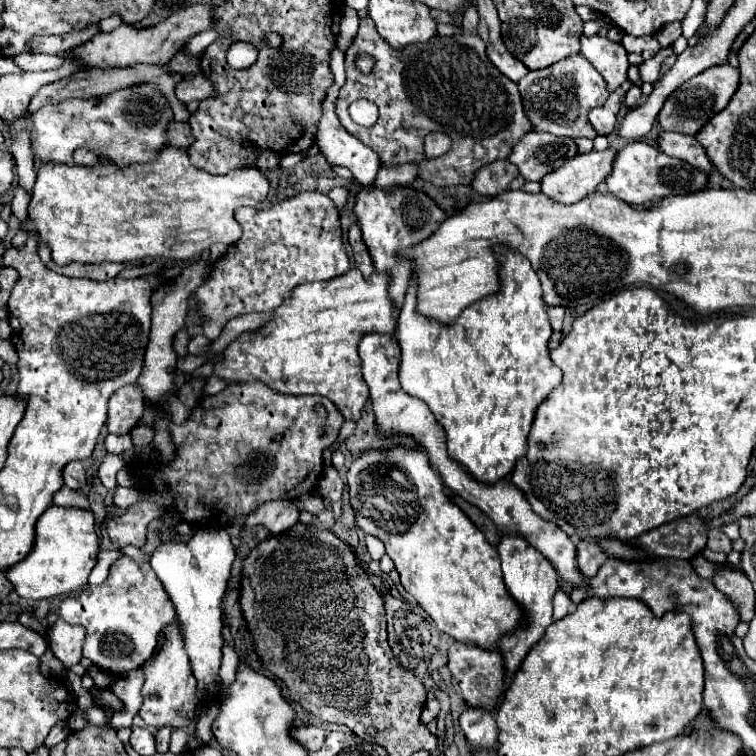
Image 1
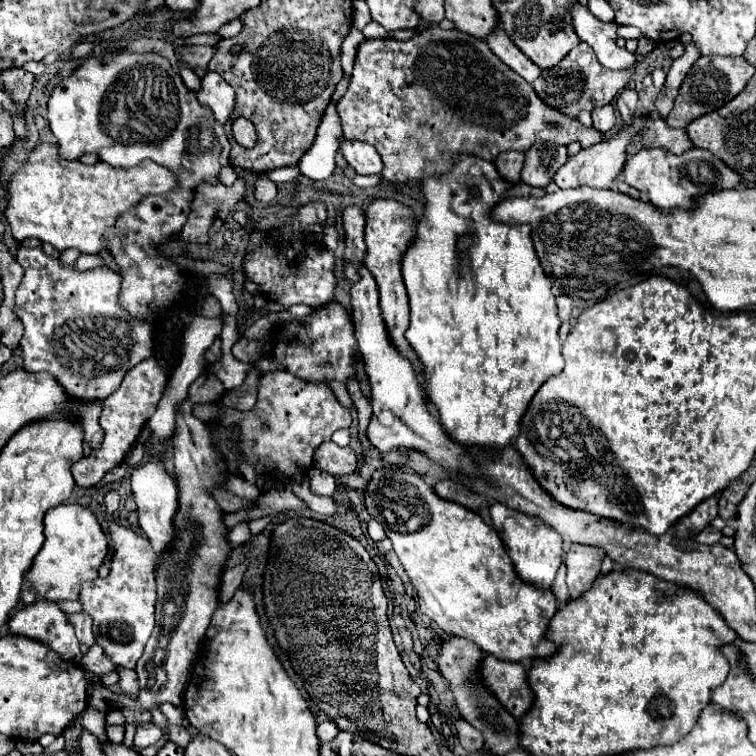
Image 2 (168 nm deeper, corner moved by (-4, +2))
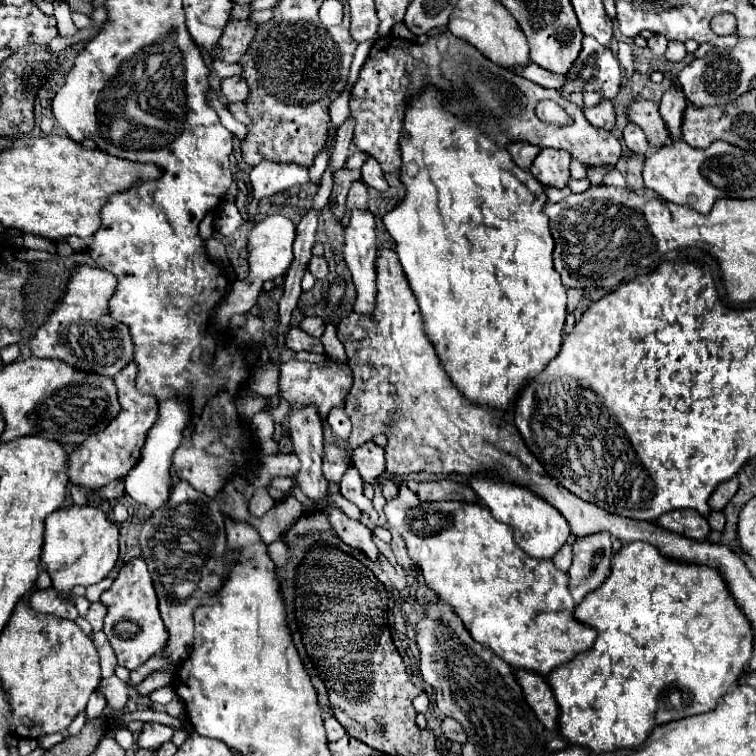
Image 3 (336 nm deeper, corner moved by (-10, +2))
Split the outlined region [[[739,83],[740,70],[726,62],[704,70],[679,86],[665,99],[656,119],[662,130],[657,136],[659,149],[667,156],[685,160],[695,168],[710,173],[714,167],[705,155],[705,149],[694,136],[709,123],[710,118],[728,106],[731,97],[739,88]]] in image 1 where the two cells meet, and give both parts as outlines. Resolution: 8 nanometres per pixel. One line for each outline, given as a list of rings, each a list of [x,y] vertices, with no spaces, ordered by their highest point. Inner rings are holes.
[[[727,62],[713,66],[693,76],[665,99],[656,121],[662,131],[694,137],[709,119],[725,109],[740,83],[740,70]]]
[[[661,131],[657,136],[659,149],[667,156],[685,160],[688,164],[710,173],[714,169],[709,158],[705,155],[705,149],[690,135]]]

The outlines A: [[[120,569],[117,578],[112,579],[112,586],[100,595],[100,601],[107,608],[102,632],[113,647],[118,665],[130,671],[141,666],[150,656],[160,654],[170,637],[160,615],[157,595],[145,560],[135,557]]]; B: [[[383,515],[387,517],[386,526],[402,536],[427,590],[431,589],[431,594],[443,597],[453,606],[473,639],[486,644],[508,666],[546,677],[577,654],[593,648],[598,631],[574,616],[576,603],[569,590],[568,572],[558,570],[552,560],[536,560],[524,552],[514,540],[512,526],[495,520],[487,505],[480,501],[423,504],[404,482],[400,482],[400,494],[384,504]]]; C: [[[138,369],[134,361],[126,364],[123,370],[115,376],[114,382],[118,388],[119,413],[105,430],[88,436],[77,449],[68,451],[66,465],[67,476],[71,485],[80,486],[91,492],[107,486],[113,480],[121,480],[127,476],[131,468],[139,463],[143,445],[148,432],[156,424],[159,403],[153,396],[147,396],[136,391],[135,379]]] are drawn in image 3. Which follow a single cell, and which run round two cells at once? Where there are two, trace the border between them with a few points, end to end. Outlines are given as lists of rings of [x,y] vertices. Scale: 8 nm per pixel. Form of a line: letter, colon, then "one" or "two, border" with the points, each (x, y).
A: one
B: one
C: one

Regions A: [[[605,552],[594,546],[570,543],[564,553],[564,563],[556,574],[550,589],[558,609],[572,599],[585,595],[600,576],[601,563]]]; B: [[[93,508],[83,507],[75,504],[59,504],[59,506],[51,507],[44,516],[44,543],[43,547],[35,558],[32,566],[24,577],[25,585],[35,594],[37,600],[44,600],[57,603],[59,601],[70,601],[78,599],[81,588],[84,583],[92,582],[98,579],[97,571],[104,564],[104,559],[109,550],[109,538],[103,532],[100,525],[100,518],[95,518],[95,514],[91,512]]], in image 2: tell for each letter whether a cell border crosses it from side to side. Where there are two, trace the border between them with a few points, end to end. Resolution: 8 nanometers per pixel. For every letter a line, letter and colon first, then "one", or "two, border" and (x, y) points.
A: two, border (565, 563), (565, 580), (571, 599)
B: one

